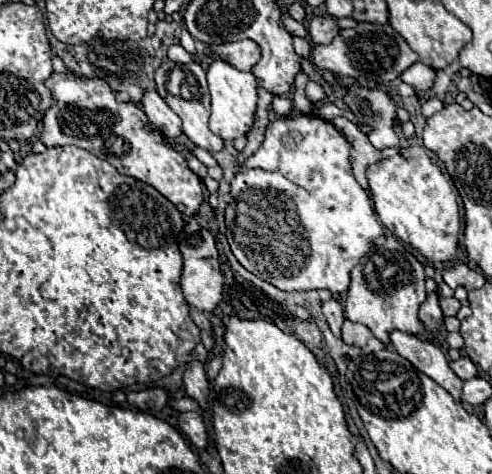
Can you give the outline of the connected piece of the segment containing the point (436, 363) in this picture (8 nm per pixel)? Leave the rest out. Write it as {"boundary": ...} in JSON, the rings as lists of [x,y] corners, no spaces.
{"boundary":[[[401,330],[389,332],[389,344],[407,358],[417,370],[433,378],[439,386],[443,386],[457,402],[461,402],[461,386],[463,380],[457,378],[457,374],[449,368],[449,362],[445,354],[439,350],[439,346],[431,342],[423,342],[411,334],[401,334]]]}

